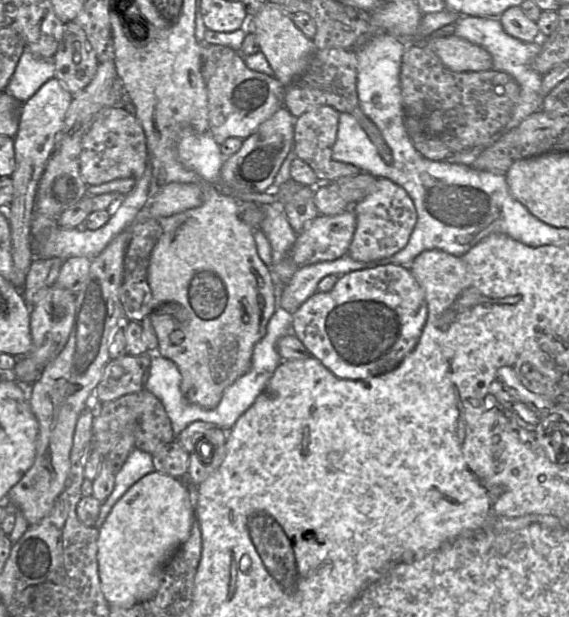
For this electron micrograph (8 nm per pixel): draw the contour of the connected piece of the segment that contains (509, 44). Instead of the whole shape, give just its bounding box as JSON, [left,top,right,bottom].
[454,16,546,134]

